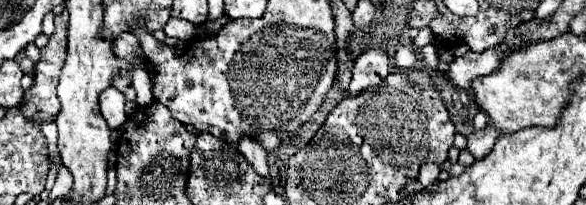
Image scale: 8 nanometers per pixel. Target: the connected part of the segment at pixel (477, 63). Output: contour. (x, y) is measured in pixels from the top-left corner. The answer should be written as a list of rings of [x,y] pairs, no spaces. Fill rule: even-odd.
[[[502,47],[488,49],[484,53],[472,53],[466,51],[464,55],[456,55],[444,73],[444,77],[460,87],[460,89],[470,89],[470,81],[482,75],[490,75],[498,65],[508,57],[508,53],[502,51]]]

